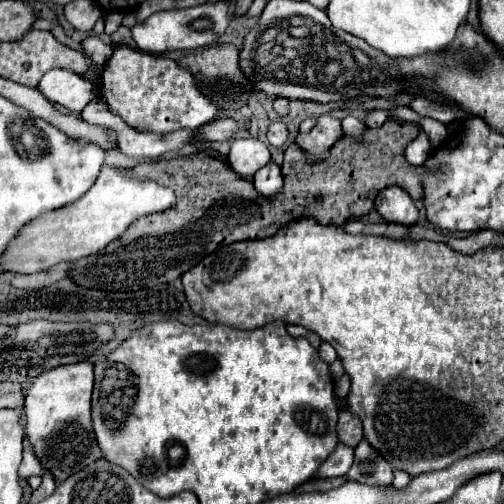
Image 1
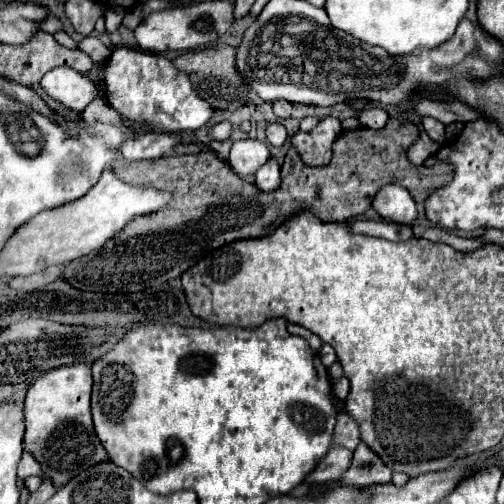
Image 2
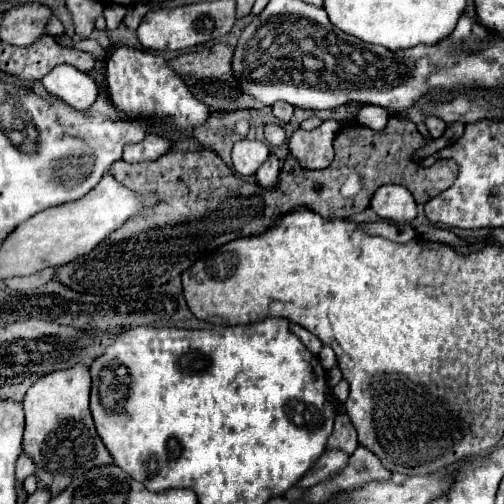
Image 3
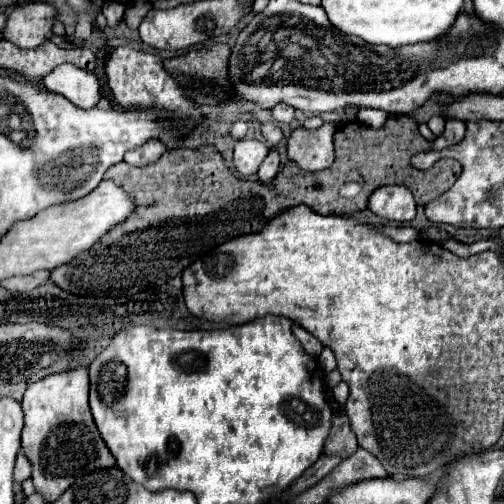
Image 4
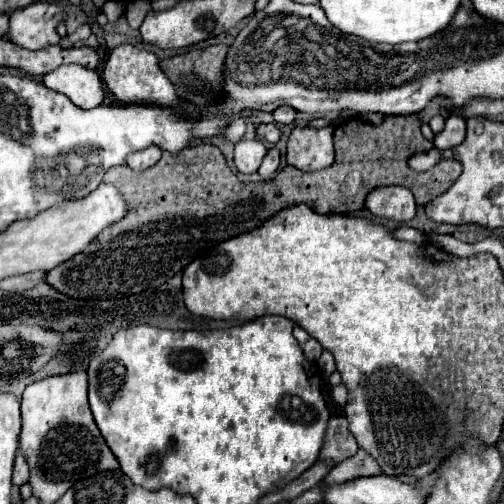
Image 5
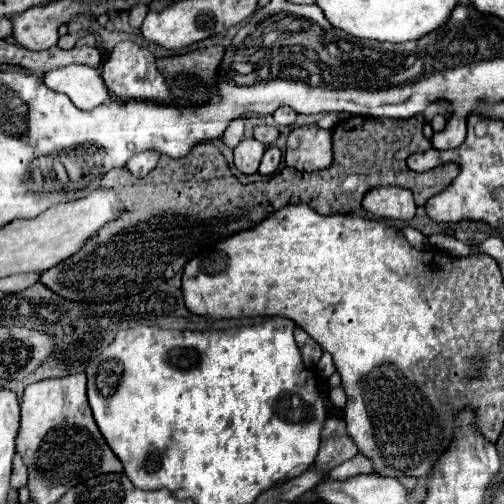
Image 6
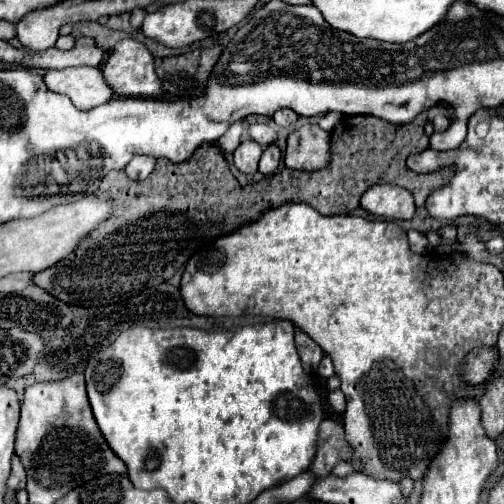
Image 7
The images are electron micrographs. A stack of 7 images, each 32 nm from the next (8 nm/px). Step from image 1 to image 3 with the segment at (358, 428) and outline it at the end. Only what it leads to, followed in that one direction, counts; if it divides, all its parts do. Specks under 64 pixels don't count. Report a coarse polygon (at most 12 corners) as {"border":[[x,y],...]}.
{"border":[[338,414],[328,448],[352,454],[358,432],[348,414]]}

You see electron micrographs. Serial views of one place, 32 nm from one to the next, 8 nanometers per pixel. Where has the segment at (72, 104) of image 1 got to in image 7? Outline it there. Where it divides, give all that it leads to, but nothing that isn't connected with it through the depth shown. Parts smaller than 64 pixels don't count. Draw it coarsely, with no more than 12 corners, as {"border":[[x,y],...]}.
{"border":[[98,68],[48,70],[44,82],[80,110],[114,96]]}

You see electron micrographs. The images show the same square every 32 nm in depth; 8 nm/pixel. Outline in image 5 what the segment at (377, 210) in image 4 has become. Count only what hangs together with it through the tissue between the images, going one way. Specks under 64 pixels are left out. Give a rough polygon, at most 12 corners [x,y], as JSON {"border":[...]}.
{"border":[[404,186],[370,192],[366,208],[380,218],[408,222],[414,196]]}

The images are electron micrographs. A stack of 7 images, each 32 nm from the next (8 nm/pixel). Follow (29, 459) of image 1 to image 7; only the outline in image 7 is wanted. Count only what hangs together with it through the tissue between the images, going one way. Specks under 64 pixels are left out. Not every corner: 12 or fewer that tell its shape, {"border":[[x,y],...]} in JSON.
{"border":[[18,456],[12,458],[8,486],[20,490],[26,486],[26,472]]}

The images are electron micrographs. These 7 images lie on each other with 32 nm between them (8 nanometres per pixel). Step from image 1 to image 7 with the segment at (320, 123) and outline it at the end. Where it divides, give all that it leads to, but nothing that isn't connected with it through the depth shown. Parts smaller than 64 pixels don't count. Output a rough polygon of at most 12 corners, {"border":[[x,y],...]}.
{"border":[[306,124],[288,136],[284,164],[320,170],[330,132]]}

